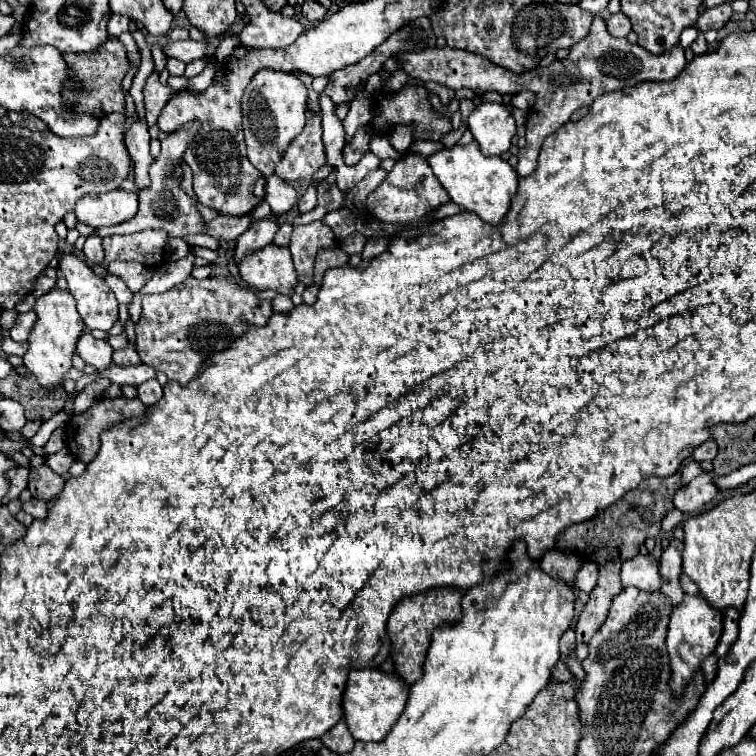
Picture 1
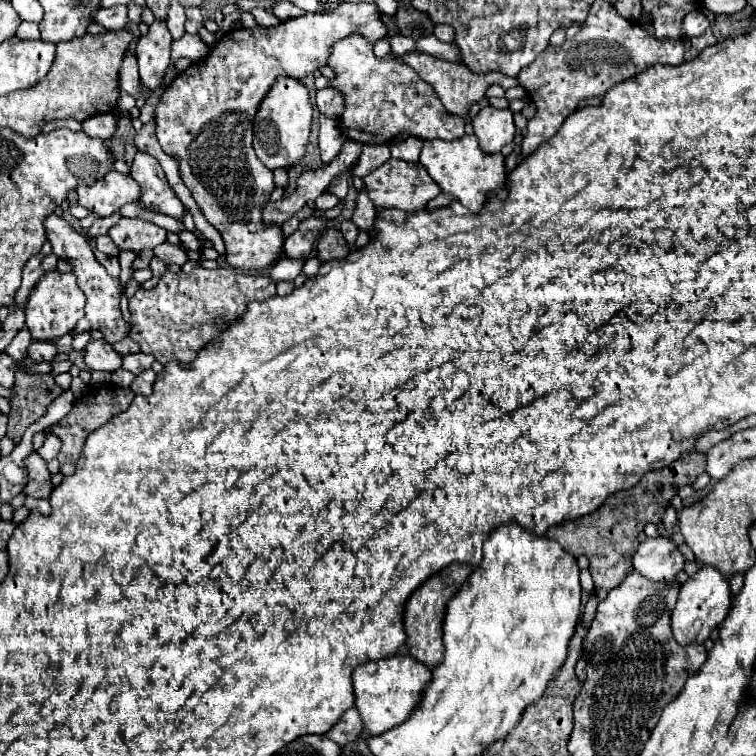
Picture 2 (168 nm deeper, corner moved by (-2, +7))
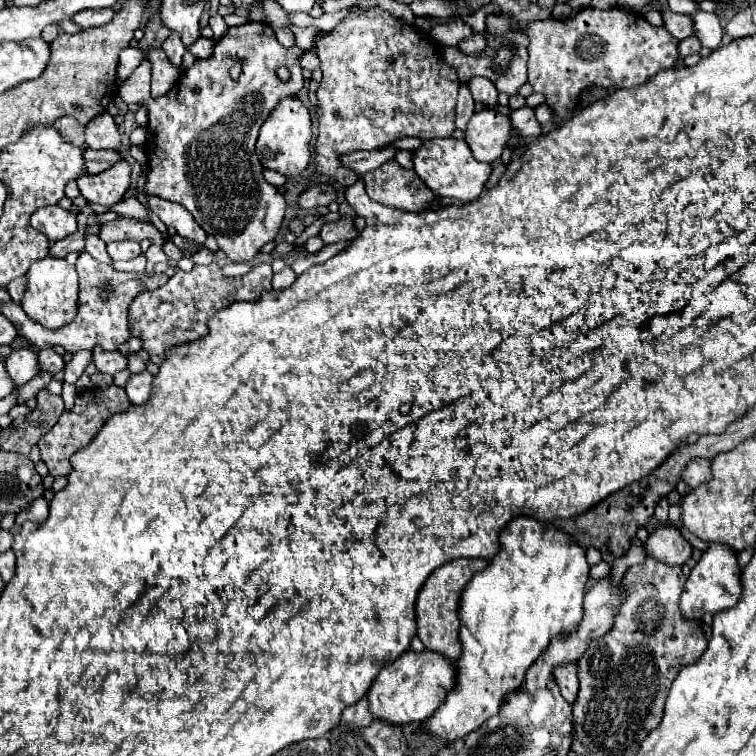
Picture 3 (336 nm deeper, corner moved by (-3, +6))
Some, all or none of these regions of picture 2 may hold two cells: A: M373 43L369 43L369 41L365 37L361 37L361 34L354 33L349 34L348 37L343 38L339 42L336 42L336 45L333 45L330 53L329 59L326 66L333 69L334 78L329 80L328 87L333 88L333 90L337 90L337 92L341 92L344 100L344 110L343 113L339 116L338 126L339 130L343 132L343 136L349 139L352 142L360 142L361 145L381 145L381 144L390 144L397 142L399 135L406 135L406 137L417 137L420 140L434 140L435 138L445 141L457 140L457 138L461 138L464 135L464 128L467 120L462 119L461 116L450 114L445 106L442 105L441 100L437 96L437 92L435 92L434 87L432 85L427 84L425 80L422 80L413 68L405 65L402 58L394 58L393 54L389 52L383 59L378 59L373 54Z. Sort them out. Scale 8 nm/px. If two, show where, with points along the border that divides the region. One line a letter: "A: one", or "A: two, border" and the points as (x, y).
A: one

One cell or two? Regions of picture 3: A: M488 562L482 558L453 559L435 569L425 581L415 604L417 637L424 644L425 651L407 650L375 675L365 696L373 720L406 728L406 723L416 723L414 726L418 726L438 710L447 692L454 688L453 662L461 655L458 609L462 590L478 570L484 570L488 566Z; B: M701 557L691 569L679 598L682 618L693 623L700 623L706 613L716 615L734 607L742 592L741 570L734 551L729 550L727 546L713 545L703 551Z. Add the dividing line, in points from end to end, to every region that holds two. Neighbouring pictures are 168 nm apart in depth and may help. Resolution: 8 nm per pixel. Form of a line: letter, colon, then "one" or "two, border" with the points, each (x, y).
A: two, border (425, 650), (432, 650), (453, 661)
B: one

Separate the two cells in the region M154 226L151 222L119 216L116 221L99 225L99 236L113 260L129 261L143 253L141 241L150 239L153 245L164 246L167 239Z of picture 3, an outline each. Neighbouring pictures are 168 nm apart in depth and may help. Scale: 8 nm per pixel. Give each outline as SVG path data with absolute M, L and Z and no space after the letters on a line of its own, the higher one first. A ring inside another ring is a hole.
M119 216L116 221L99 225L99 236L106 244L125 240L141 242L150 239L153 245L164 246L167 239L164 239L154 226L151 222Z
M120 241L107 244L107 250L113 260L129 261L138 257L142 252L140 242L136 241Z

